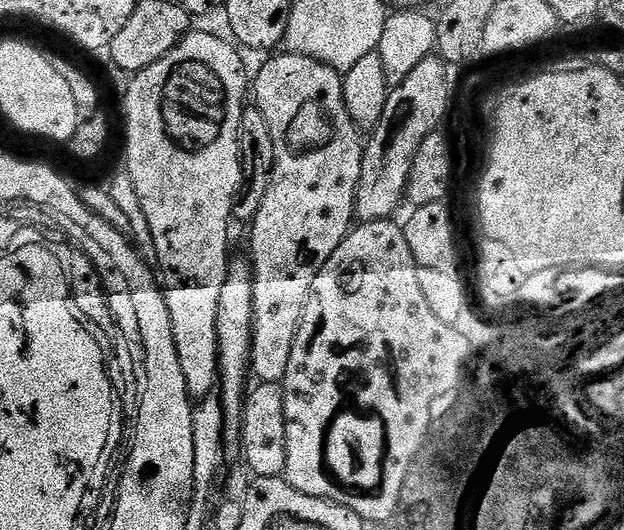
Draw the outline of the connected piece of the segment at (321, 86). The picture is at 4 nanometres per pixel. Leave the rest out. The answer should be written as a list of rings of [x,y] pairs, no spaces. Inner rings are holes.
[[[287,51],[269,57],[272,58],[254,73],[254,105],[262,115],[266,115],[270,135],[274,135],[274,171],[266,199],[258,215],[250,222],[250,264],[254,283],[251,372],[257,382],[279,385],[290,367],[294,339],[298,335],[302,315],[306,315],[306,303],[310,303],[314,279],[318,279],[322,263],[334,255],[338,243],[342,243],[348,230],[353,228],[366,141],[363,136],[360,138],[361,126],[356,125],[350,111],[346,111],[341,70],[318,59]]]

